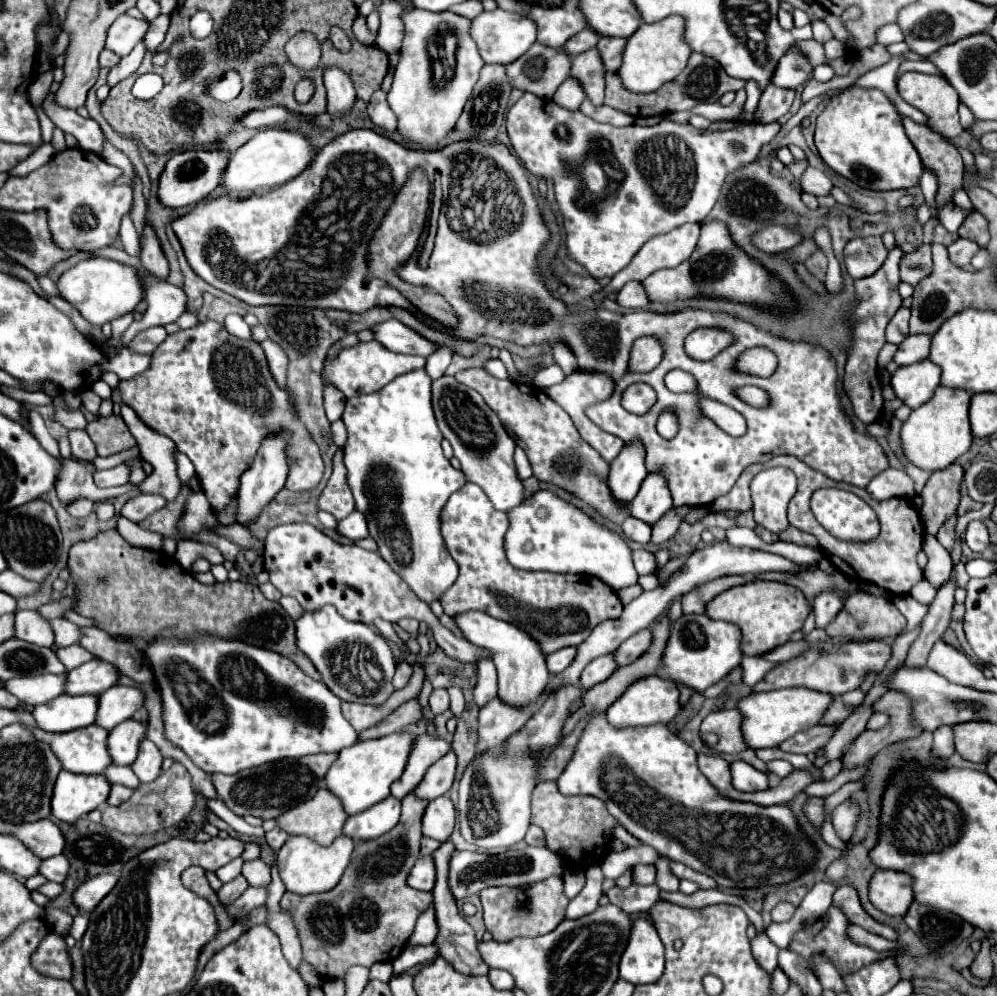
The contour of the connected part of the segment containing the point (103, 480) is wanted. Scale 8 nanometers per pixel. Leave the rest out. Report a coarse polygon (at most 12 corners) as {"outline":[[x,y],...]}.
{"outline":[[122,463],[108,471],[96,471],[98,487],[128,483],[128,467]]}

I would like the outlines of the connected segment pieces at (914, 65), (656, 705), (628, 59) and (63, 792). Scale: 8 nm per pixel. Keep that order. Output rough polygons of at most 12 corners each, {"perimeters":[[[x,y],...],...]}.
{"perimeters":[[[907,60],[900,65],[897,79],[908,71],[942,75],[930,61]],[[658,675],[634,681],[606,717],[614,727],[670,723],[678,689]],[[684,19],[642,23],[618,69],[626,89],[650,93],[676,79],[692,49]],[[60,771],[52,815],[74,823],[106,803],[100,775]]]}

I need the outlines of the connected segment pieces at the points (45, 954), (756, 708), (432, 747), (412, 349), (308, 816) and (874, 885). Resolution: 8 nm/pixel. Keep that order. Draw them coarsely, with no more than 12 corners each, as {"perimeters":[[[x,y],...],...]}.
{"perimeters":[[[48,933],[32,967],[48,977],[72,979],[64,937]],[[808,687],[738,701],[750,749],[818,725],[834,695]],[[418,735],[392,797],[402,799],[428,767],[452,749],[444,739]],[[396,319],[372,333],[396,353],[428,357],[438,349]],[[326,787],[278,817],[290,835],[330,845],[344,805]],[[878,869],[870,901],[904,915],[914,901],[912,875]]]}

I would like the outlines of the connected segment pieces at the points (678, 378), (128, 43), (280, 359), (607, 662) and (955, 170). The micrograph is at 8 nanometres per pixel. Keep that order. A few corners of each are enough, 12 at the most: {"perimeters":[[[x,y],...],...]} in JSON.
{"perimeters":[[[668,373],[666,387],[674,393],[698,393],[693,376]],[[120,15],[108,29],[106,49],[126,57],[146,35],[148,21]],[[262,341],[270,371],[284,387],[288,357],[280,345]],[[612,653],[592,659],[584,667],[584,689],[602,683],[616,671]],[[902,115],[922,165],[936,173],[940,209],[962,187],[962,157],[938,133]]]}

